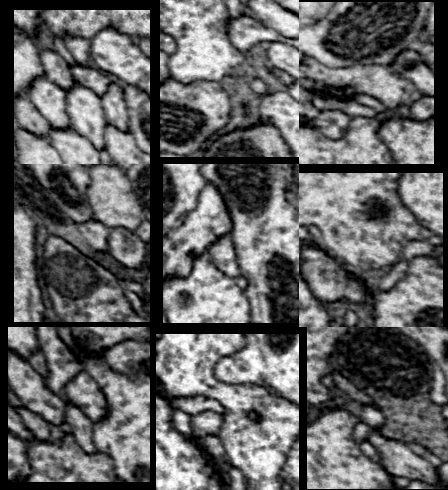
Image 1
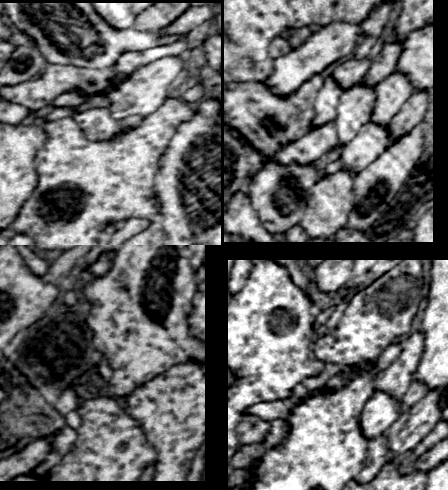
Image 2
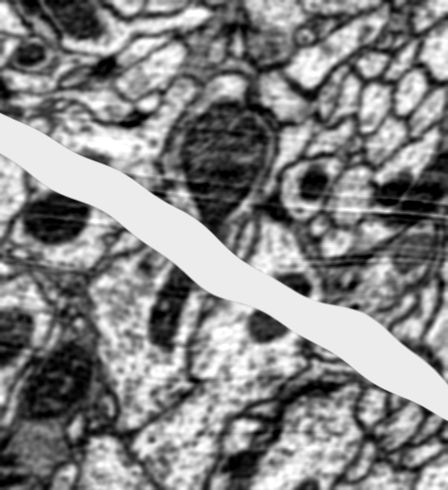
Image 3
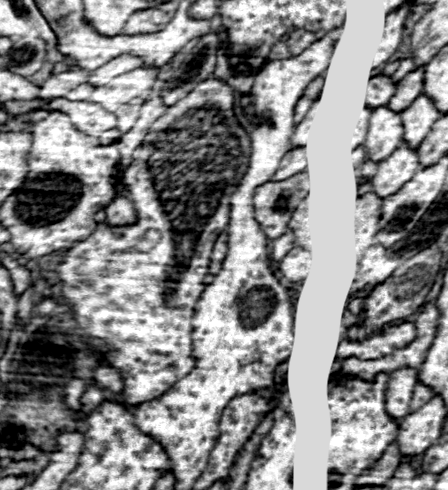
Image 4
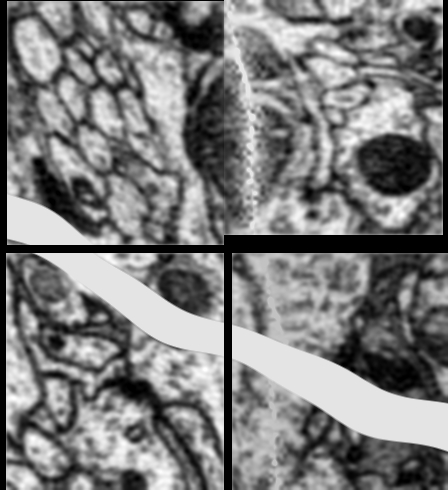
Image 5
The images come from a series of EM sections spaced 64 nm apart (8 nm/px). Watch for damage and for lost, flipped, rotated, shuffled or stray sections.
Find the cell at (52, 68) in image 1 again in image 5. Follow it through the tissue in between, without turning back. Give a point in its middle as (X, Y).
(80, 67)

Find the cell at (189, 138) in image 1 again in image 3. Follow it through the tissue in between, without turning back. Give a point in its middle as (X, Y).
(274, 92)

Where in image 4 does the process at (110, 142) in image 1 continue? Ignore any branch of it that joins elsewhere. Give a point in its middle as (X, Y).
(296, 162)

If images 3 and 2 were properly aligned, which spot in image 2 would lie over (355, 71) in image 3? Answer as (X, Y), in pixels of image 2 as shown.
(330, 84)

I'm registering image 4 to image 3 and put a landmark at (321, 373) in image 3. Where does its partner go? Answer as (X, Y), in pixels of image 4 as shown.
(347, 363)

